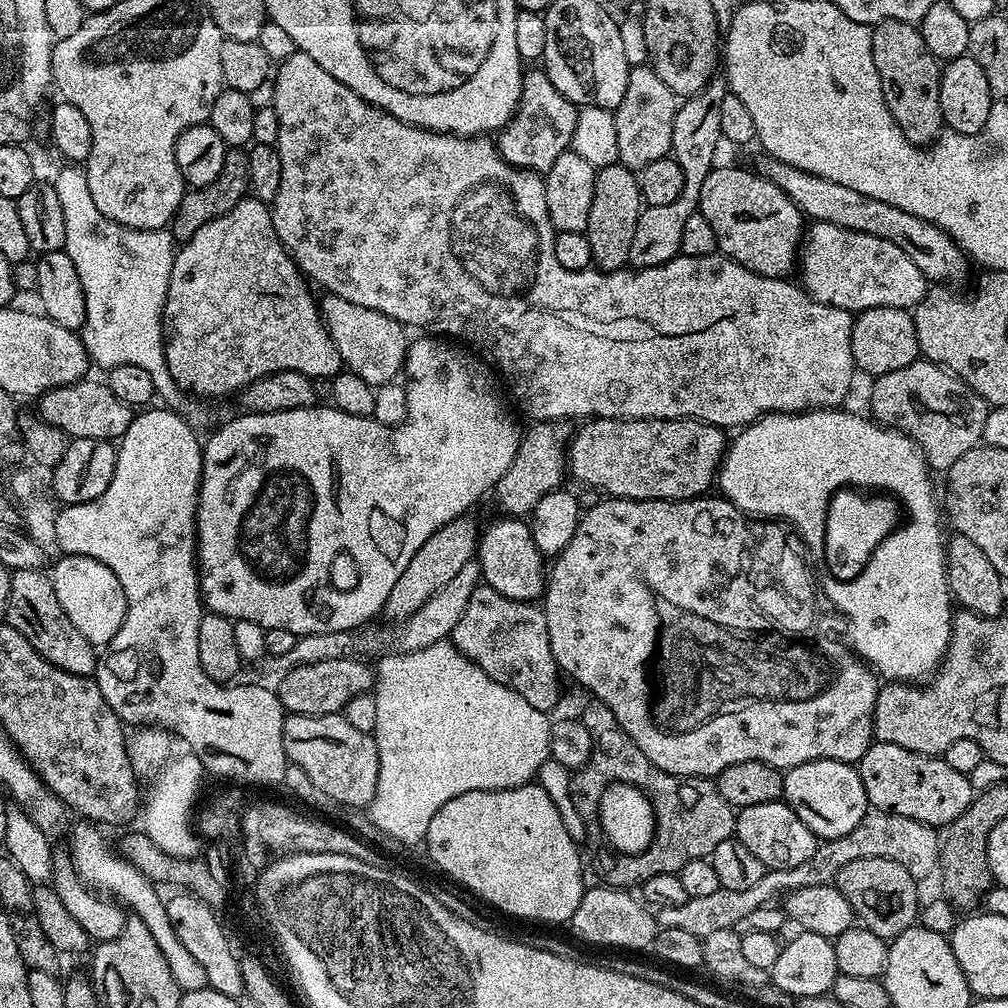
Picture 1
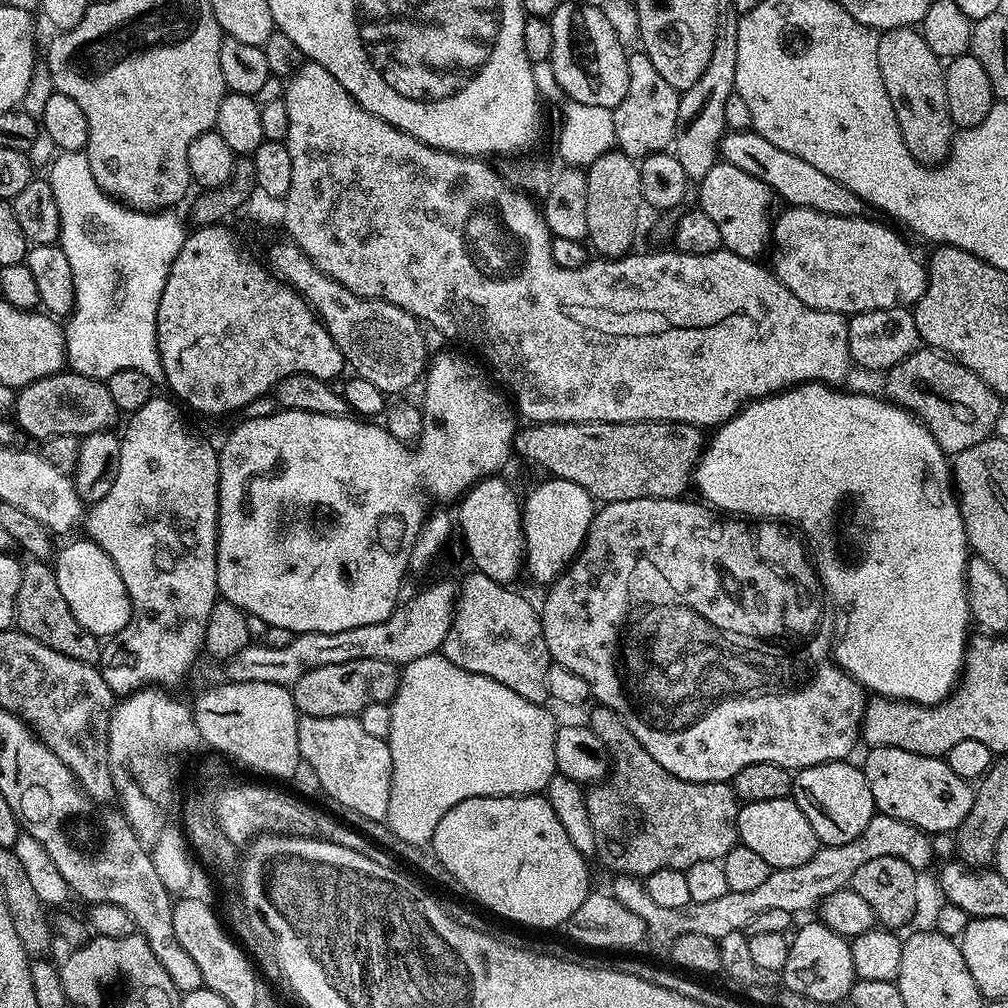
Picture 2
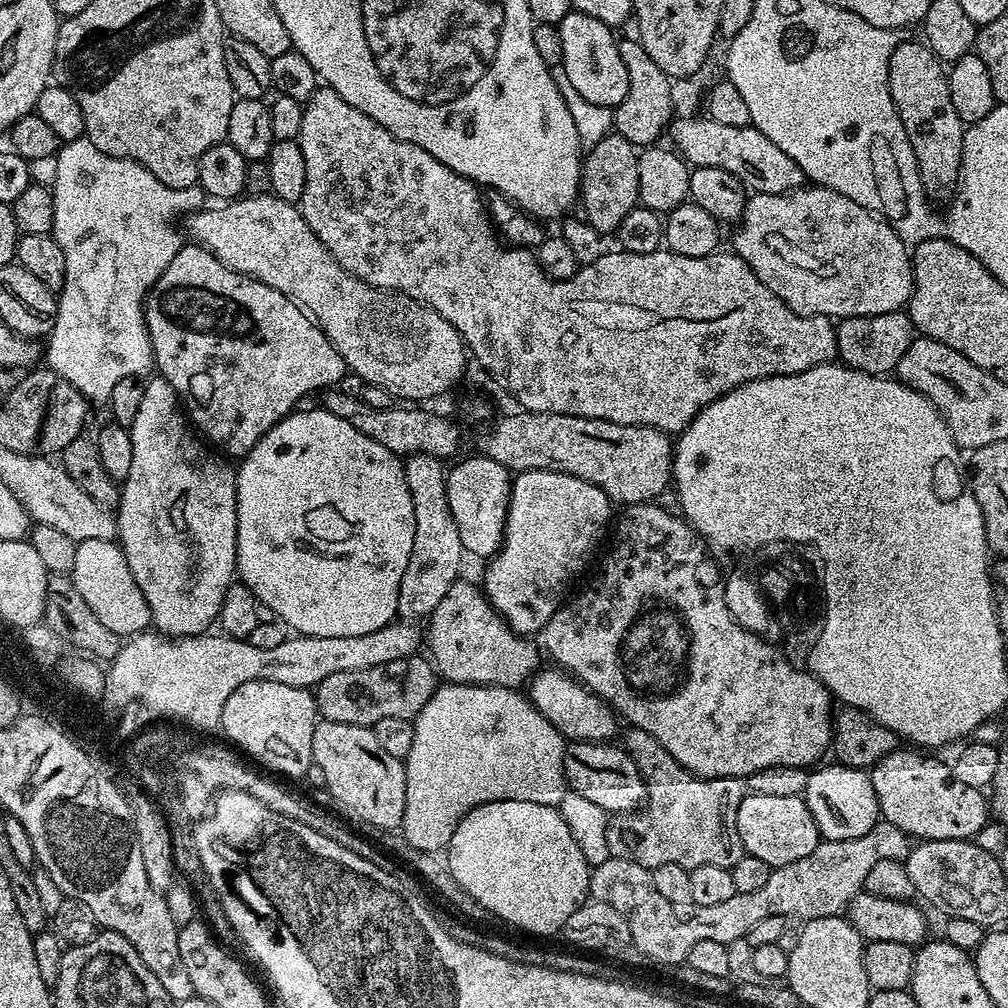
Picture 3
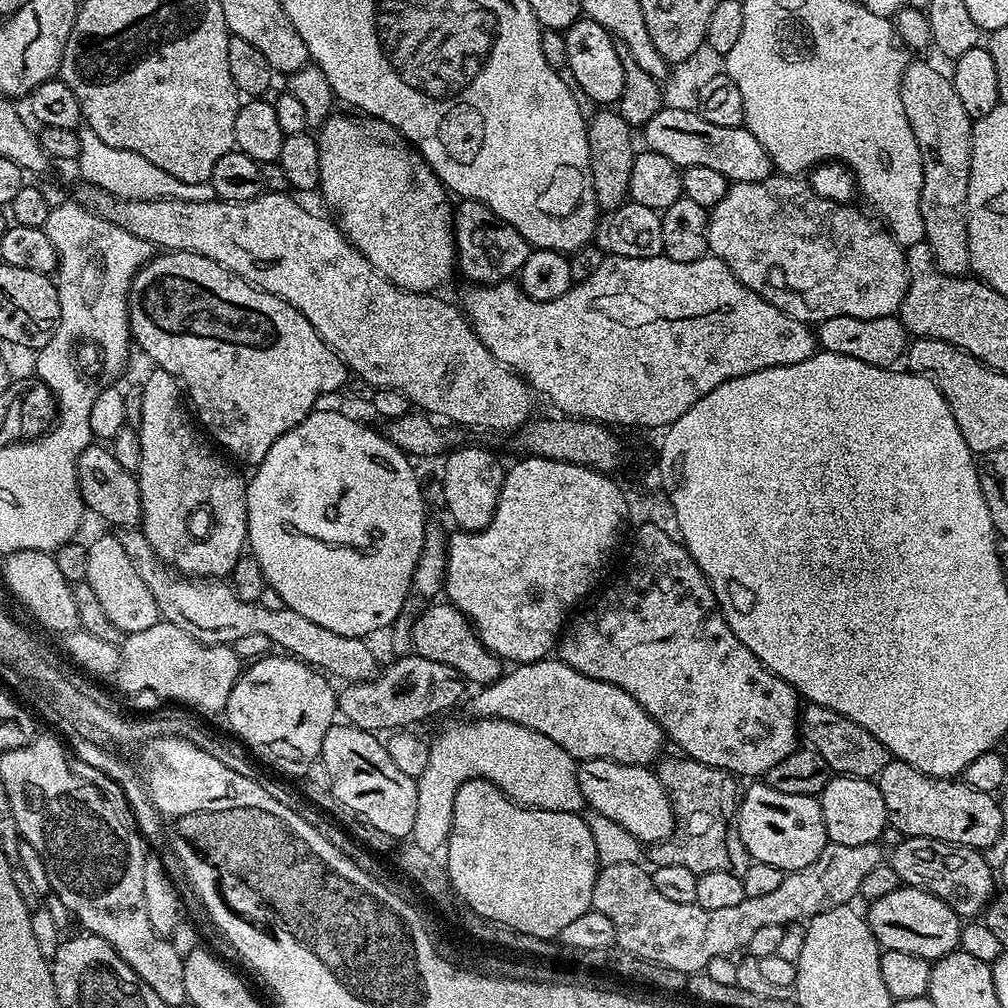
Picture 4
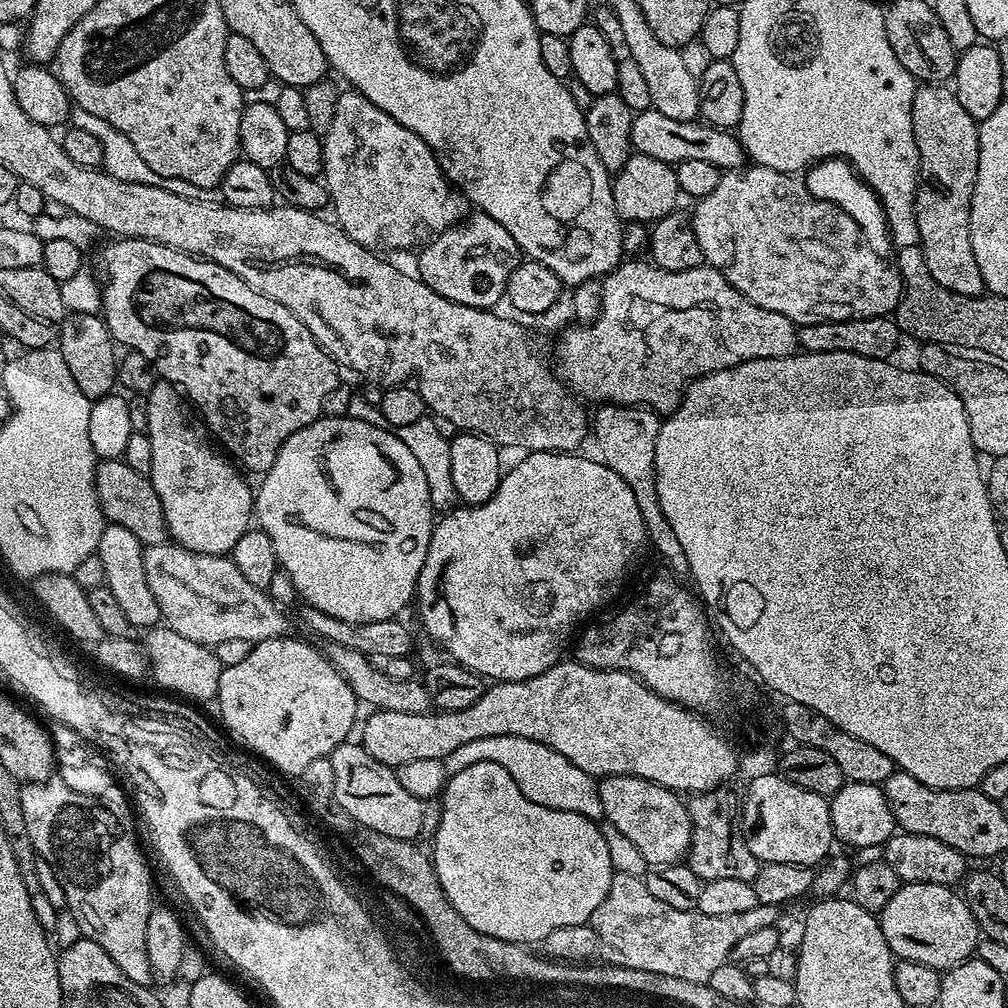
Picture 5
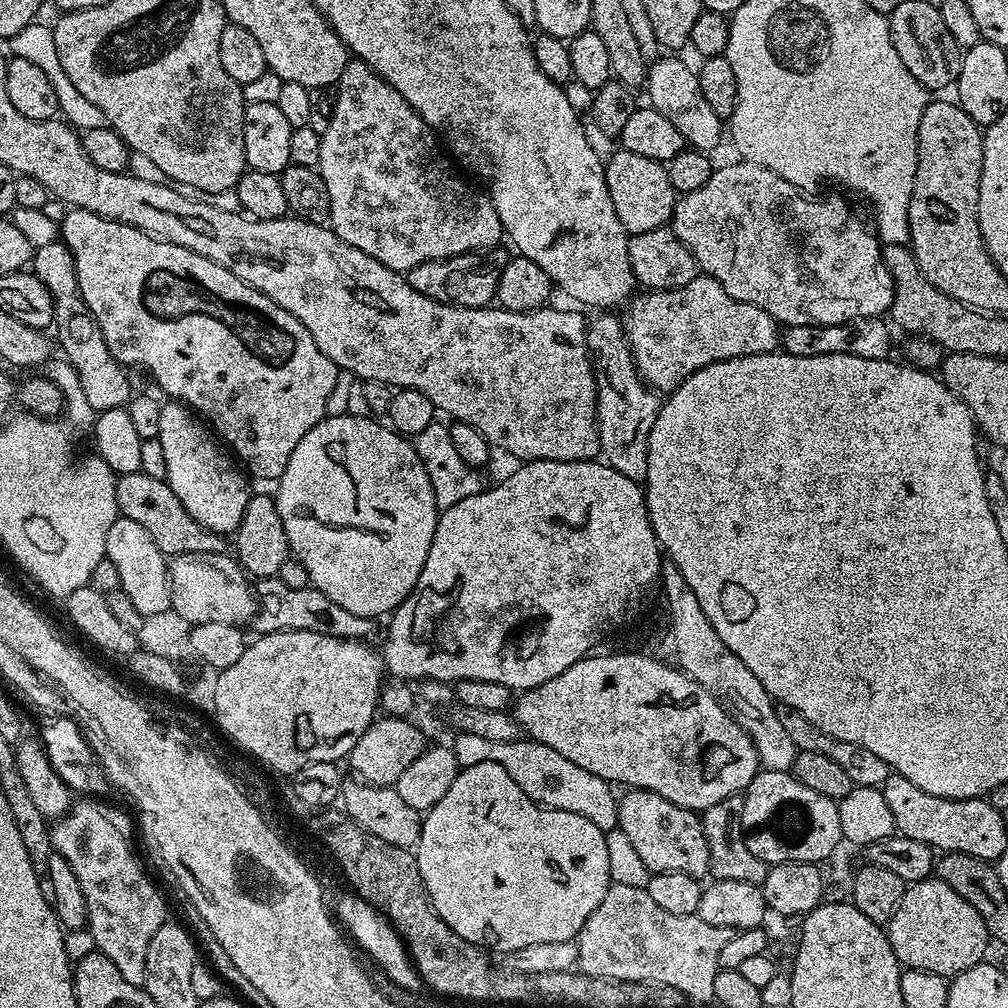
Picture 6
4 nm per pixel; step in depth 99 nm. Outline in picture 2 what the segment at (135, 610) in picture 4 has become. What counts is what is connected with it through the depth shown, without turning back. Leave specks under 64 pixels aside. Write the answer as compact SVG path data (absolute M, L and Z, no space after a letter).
M90 538L76 540L54 556L54 571L58 590L62 590L62 598L66 598L66 606L70 606L70 614L86 626L97 638L111 638L132 620L132 603L126 590L126 582L122 582L122 574L100 546Z

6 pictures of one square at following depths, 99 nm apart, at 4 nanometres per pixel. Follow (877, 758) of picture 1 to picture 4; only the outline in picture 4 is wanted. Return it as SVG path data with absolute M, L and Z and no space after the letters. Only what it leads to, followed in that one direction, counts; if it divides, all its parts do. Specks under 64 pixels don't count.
M889 759L878 777L882 802L886 802L888 823L897 828L901 837L921 836L934 838L951 844L961 844L967 848L987 850L994 842L998 842L1002 830L1002 810L999 799L993 793L974 790L974 786L965 784L960 778L937 778L927 776L904 760Z

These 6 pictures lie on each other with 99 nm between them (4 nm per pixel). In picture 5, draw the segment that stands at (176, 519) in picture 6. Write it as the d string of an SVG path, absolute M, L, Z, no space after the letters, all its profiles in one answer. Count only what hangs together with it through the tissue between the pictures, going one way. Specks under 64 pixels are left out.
M123 458L101 459L96 465L94 486L107 523L126 526L126 530L130 530L130 534L134 534L134 538L138 538L145 546L162 544L169 539L162 502L158 502L158 494L151 479L138 474L138 470L130 470L130 466Z

